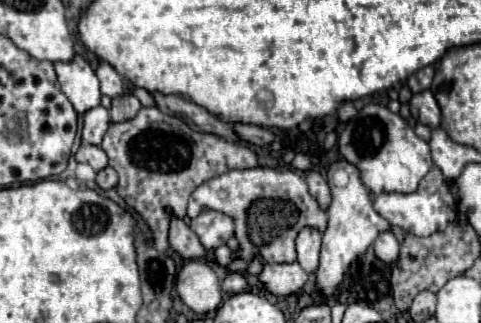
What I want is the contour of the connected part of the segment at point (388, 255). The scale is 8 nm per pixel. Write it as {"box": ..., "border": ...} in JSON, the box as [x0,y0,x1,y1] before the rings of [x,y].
{"box":[374,233,400,263],"border":[[[382,233],[376,241],[374,241],[374,253],[378,259],[382,259],[384,263],[392,263],[398,259],[400,253],[400,243],[392,233]]]}

